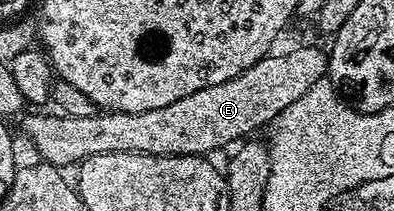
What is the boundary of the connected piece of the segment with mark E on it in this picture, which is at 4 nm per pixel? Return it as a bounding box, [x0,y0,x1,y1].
[19,47,328,169]

